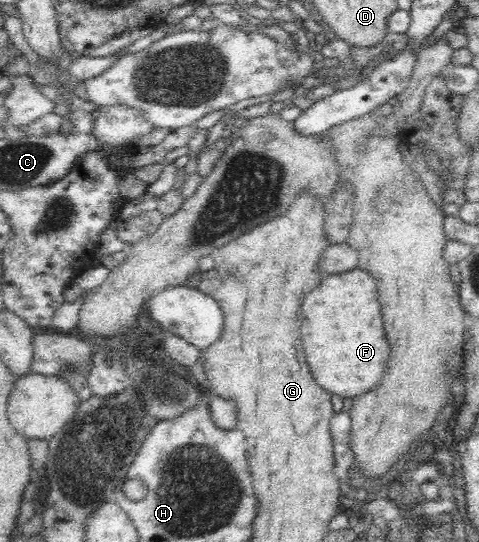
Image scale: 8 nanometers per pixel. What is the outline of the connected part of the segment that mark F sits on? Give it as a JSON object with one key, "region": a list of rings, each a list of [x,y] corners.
{"region":[[[355,267],[341,274],[324,277],[317,289],[305,299],[301,313],[301,333],[307,363],[315,381],[323,389],[342,398],[353,398],[376,385],[385,373],[385,365],[389,359],[389,343],[385,327],[381,323],[377,286],[371,275]]]}

